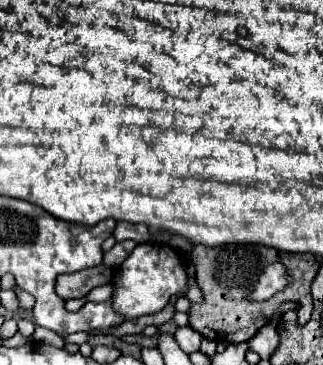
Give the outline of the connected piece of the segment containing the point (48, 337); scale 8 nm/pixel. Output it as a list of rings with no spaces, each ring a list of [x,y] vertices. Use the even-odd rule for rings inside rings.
[[[36,326],[35,332],[33,334],[34,341],[39,343],[44,343],[47,345],[52,345],[58,348],[64,348],[64,340],[57,336],[57,334],[49,329]]]

